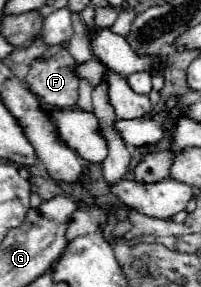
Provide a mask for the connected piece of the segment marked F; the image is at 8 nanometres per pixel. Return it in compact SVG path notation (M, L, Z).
M66 48L50 58L36 58L30 64L26 84L46 108L70 108L78 100L76 60Z

